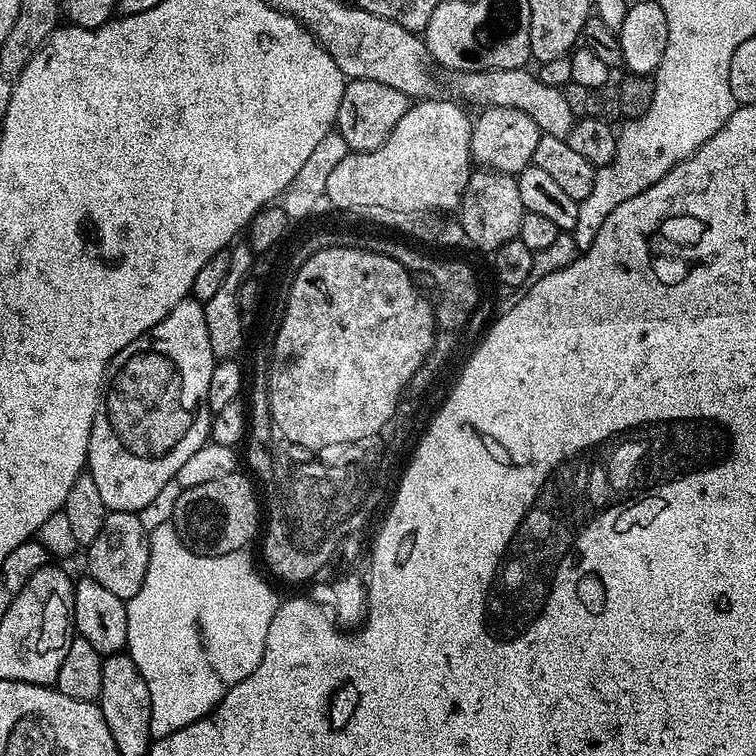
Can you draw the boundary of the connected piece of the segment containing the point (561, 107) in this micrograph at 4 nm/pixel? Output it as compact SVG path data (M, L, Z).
M522 67L514 70L490 70L489 72L458 72L451 77L452 88L457 92L455 95L461 101L469 100L470 103L480 104L479 106L484 108L522 110L522 114L534 118L534 122L540 127L543 135L567 138L574 123L574 117L563 91L554 86L546 86L539 80L535 71L528 71L527 67Z

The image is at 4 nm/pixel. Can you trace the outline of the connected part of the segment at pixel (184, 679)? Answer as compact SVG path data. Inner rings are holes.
M172 523L158 526L150 532L148 537L148 549L150 550L150 562L146 566L146 578L142 578L142 590L134 594L126 603L126 638L128 647L126 654L138 666L142 678L146 682L146 690L150 690L150 734L153 740L161 740L174 730L182 730L194 722L205 719L215 709L217 704L222 702L222 698L231 688L238 686L254 670L258 670L258 662L262 662L262 654L266 650L266 634L270 630L270 622L274 618L278 607L276 592L256 573L256 564L252 561L251 551L241 550L222 554L221 556L198 556L184 545L182 538L176 532Z

